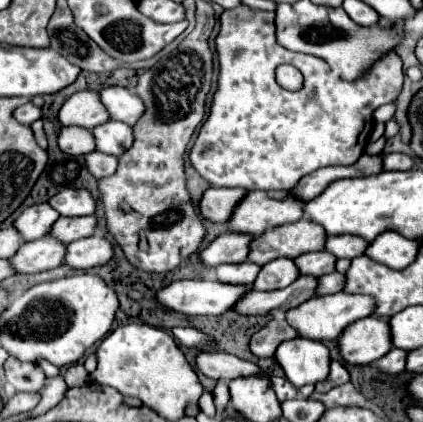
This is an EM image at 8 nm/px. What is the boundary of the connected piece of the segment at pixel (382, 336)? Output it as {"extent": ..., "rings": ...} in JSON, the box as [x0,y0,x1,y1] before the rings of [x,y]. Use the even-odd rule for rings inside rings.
{"extent":[339,315,391,365],"rings":[[[369,315],[367,319],[359,319],[353,321],[351,325],[347,325],[339,337],[339,355],[345,363],[349,365],[369,365],[377,359],[381,359],[385,353],[391,351],[391,335],[389,335],[389,323],[383,319],[377,319],[373,315]]]}

